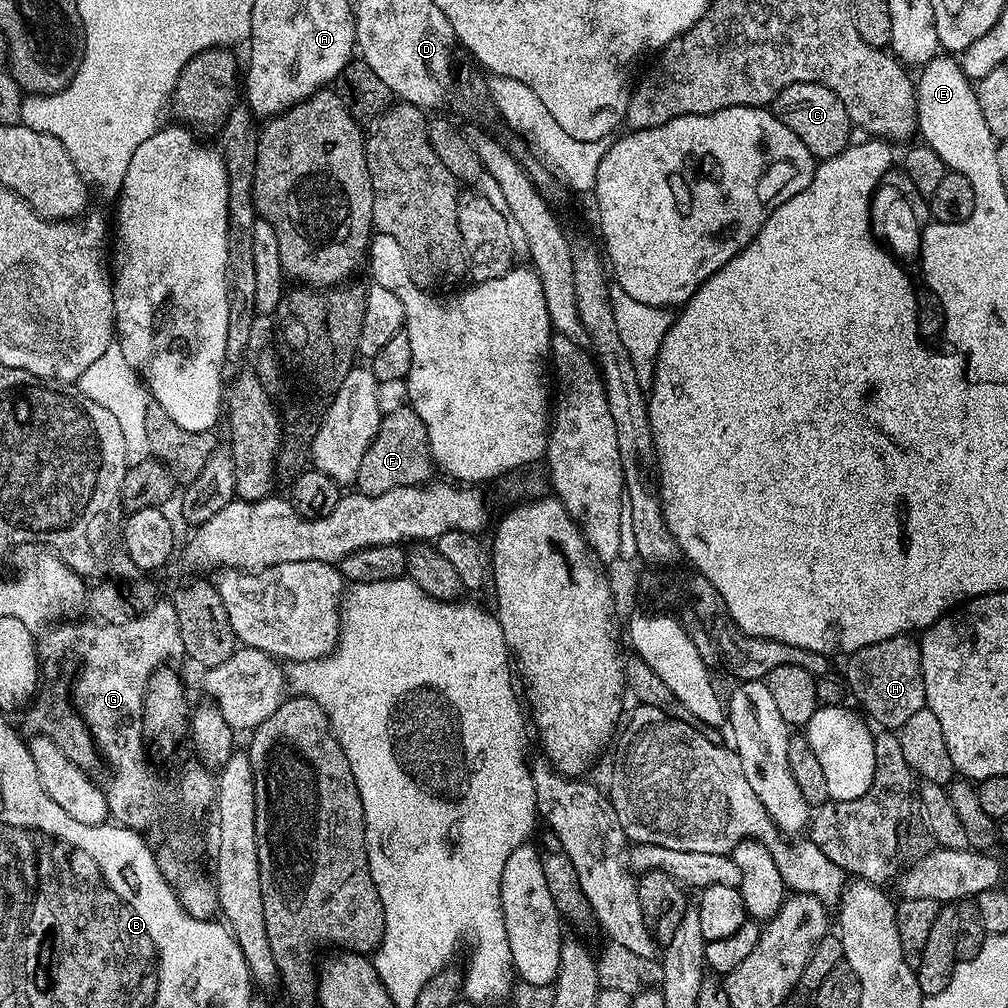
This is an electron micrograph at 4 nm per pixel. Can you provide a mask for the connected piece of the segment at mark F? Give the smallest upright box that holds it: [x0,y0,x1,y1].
[354,406,434,496]

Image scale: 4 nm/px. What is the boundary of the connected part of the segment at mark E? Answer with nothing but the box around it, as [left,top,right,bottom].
[916,54,998,178]

